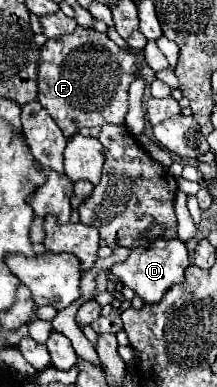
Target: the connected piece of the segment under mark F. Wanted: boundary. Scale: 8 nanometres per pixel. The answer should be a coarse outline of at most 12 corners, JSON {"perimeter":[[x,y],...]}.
{"perimeter":[[77,25],[39,49],[37,101],[69,139],[123,125],[155,73]]}

